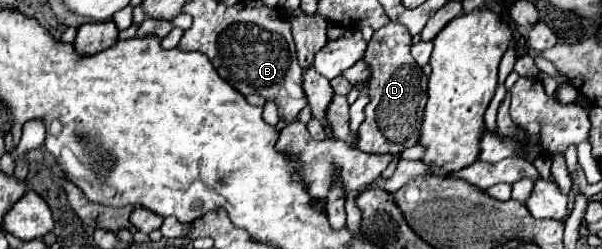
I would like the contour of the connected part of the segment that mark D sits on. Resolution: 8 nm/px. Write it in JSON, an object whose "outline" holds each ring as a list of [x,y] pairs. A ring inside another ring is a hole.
{"outline":[[[389,23],[373,33],[369,41],[365,63],[371,65],[369,97],[371,103],[365,109],[365,121],[359,127],[359,149],[365,153],[401,153],[403,149],[417,145],[423,123],[423,109],[427,103],[427,77],[419,65],[415,65],[411,53],[411,35],[399,23]]]}

